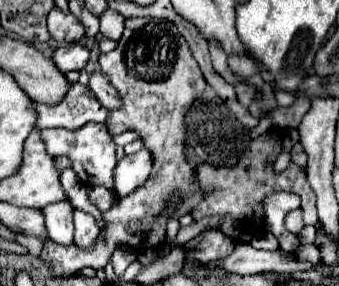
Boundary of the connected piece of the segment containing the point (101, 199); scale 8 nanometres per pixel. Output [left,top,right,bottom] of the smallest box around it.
[88,187,118,211]

